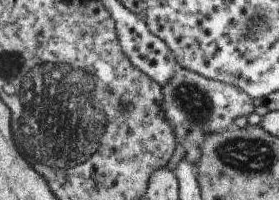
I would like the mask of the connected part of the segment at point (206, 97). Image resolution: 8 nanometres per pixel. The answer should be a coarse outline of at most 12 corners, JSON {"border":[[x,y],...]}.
{"border":[[176,65],[166,119],[194,167],[208,134],[254,112],[240,88]]}

